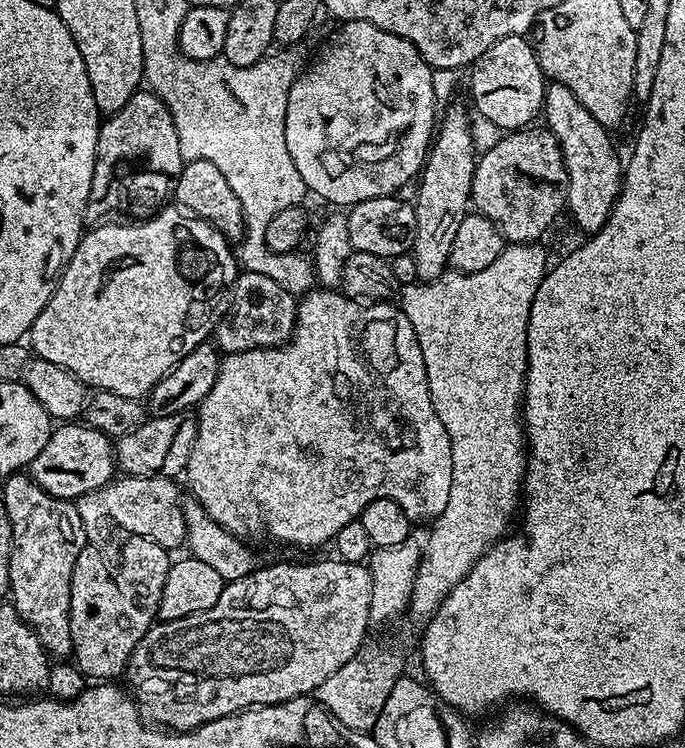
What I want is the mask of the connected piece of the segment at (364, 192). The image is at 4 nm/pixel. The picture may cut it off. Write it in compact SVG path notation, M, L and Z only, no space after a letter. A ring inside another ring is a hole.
M349 20L339 25L340 29L333 31L323 41L318 55L299 73L296 81L290 86L290 98L286 102L286 150L290 158L294 158L294 166L298 166L298 174L302 174L302 182L309 193L321 196L324 200L336 204L332 206L351 206L358 202L366 202L370 198L382 198L399 193L403 184L411 185L419 177L428 149L434 139L434 125L438 120L438 97L434 94L431 82L433 69L418 54L418 50L406 38L398 38L398 34L390 34L370 22Z

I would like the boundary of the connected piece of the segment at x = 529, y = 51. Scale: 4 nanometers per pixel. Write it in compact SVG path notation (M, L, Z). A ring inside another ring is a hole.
M524 36L502 38L486 50L476 63L471 65L472 104L477 113L502 130L523 130L541 115L544 107L546 77L538 66L531 43Z

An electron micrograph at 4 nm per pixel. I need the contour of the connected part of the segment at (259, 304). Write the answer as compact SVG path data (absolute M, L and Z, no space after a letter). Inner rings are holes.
M241 271L231 289L230 303L216 322L214 343L217 349L227 354L255 348L280 347L292 336L296 325L297 303L297 297L292 296L290 290L282 290L282 286L266 278L266 274Z

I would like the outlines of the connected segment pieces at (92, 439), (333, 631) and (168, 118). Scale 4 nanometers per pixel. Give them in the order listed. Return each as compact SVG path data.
M64 422L53 427L46 446L30 465L31 478L42 490L73 502L82 494L90 494L90 490L109 484L117 472L113 441L83 422Z
M339 558L332 560L316 560L313 564L272 564L269 568L257 567L255 572L237 580L229 580L222 590L222 598L210 610L202 610L198 614L190 614L177 620L160 620L152 625L138 642L134 654L128 659L126 680L132 683L131 695L134 697L141 713L153 725L173 732L189 732L192 728L202 726L211 720L223 716L232 716L235 712L245 712L248 708L258 708L262 704L277 704L293 700L299 696L315 693L322 682L334 674L334 670L345 666L350 658L366 644L364 635L370 627L370 594L372 593L372 576L368 572L367 563L348 564Z
M141 90L122 106L122 110L111 113L101 123L98 134L98 146L96 147L96 161L94 162L94 178L90 186L90 194L86 202L84 219L88 222L100 222L111 212L121 208L129 212L129 217L144 218L157 210L163 209L176 195L178 178L185 166L182 158L182 150L178 146L178 130L174 126L174 118L162 102L162 98L151 90Z

